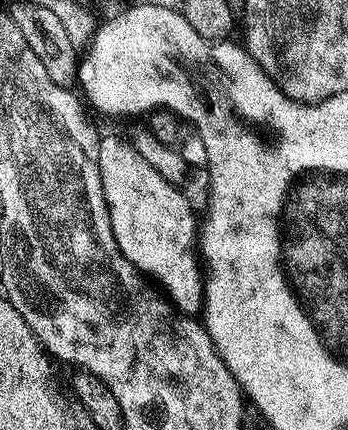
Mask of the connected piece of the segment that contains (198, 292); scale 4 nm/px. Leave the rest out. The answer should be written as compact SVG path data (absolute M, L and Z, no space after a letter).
M104 134L98 148L98 172L102 176L102 192L110 212L110 228L114 228L114 240L130 264L147 276L163 293L169 302L182 314L193 316L201 313L204 304L205 281L202 279L202 262L198 257L198 214L192 211L188 198L180 186L171 186L138 152L127 137Z

